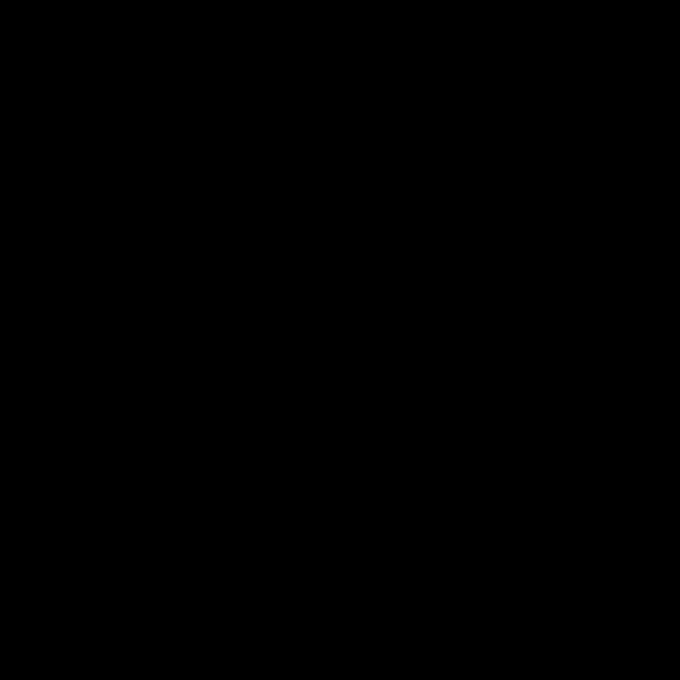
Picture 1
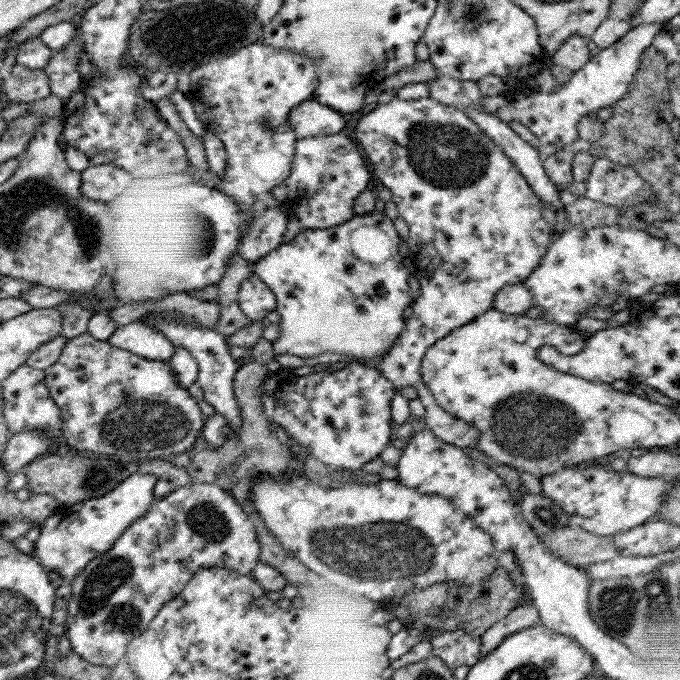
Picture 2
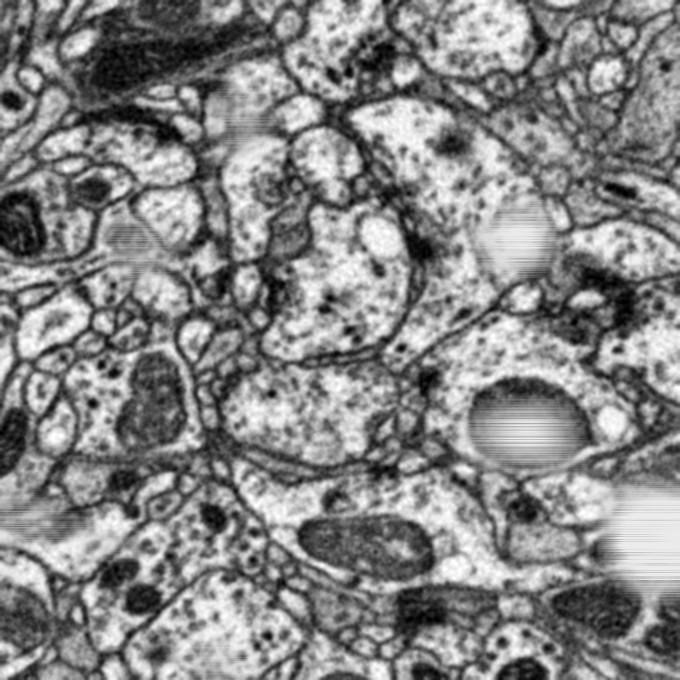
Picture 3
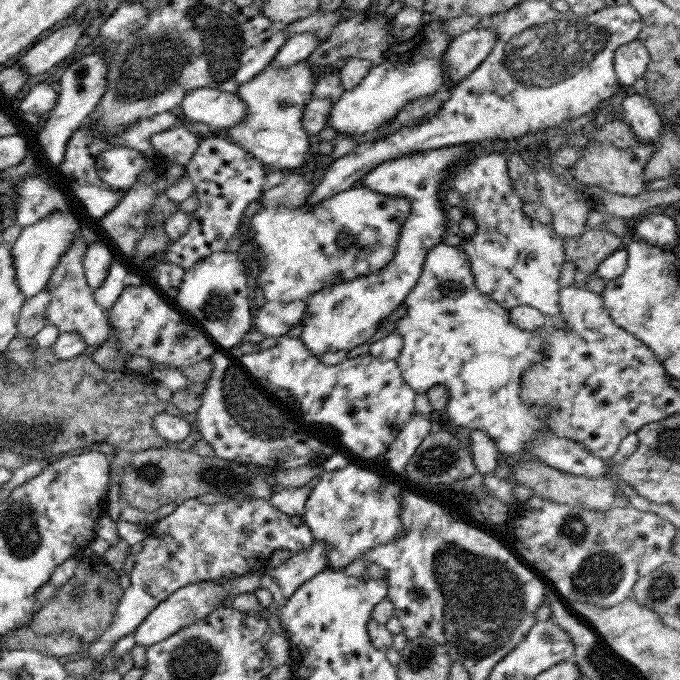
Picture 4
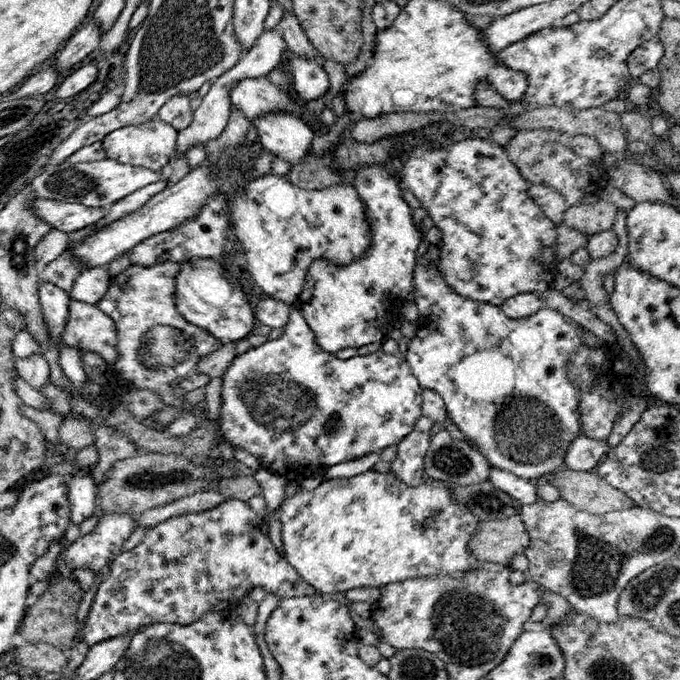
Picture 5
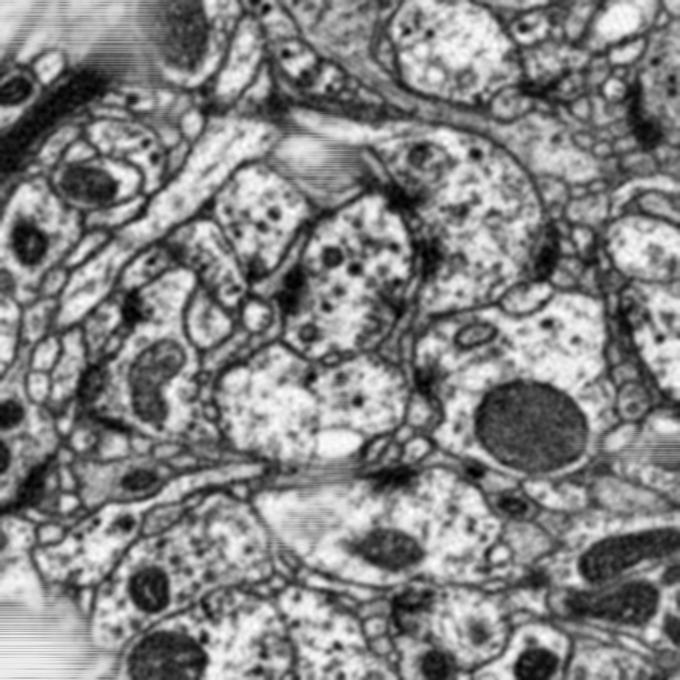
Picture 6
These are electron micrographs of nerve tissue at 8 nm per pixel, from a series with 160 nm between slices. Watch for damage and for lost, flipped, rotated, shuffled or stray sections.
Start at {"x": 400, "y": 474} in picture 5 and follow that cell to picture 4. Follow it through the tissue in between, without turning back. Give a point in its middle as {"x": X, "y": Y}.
{"x": 467, "y": 592}

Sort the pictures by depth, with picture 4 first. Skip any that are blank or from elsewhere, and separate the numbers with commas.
4, 5, 6, 3, 2

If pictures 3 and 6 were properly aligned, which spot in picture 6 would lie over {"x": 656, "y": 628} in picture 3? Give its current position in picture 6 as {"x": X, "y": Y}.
{"x": 667, "y": 629}

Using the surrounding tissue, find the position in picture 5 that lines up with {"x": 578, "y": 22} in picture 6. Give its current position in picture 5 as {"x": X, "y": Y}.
{"x": 590, "y": 20}

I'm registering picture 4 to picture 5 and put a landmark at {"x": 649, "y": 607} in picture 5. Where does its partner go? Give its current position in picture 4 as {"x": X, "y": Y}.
{"x": 646, "y": 615}

